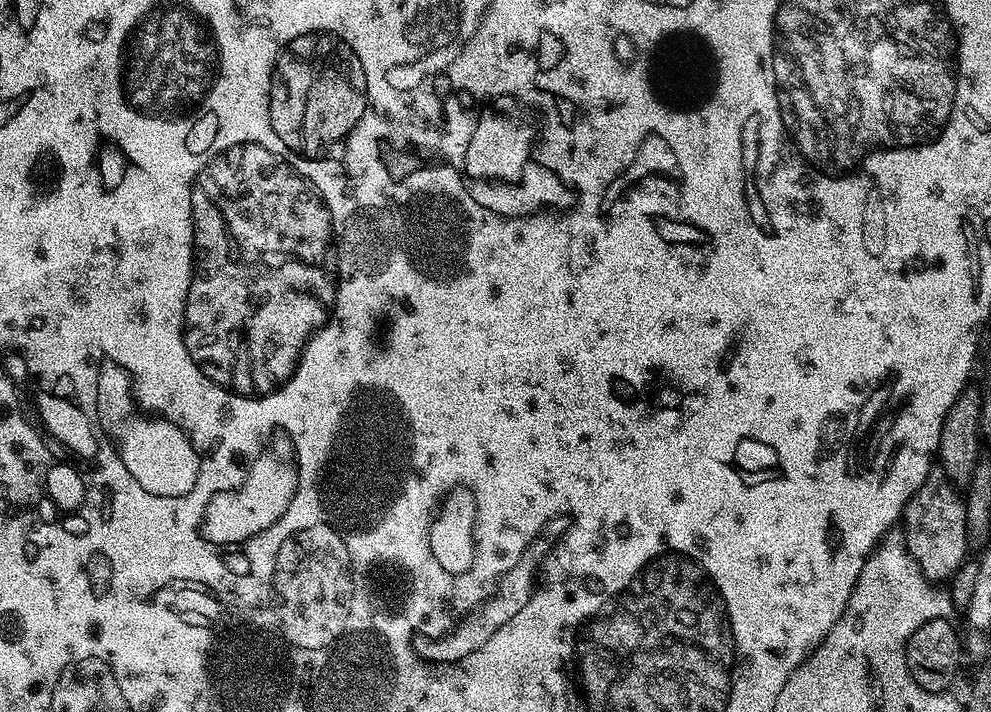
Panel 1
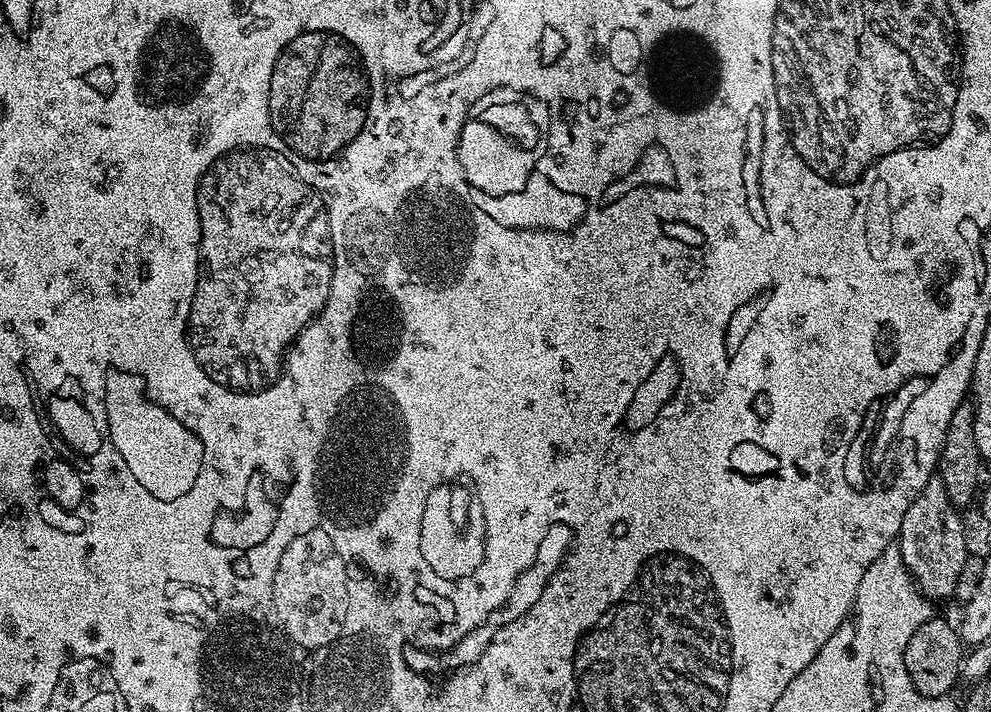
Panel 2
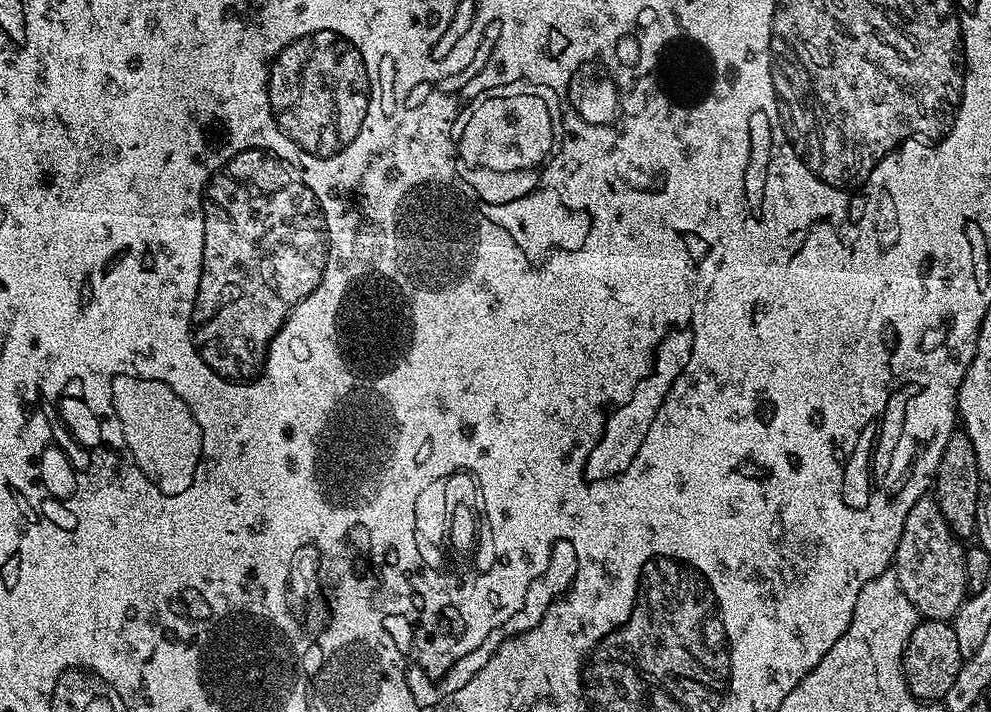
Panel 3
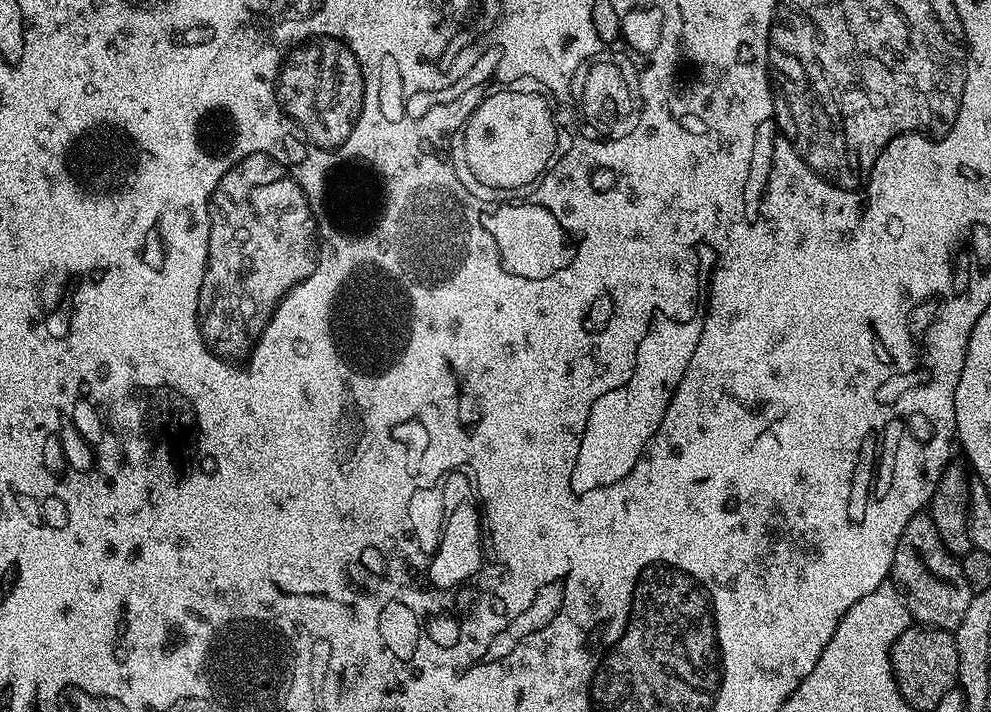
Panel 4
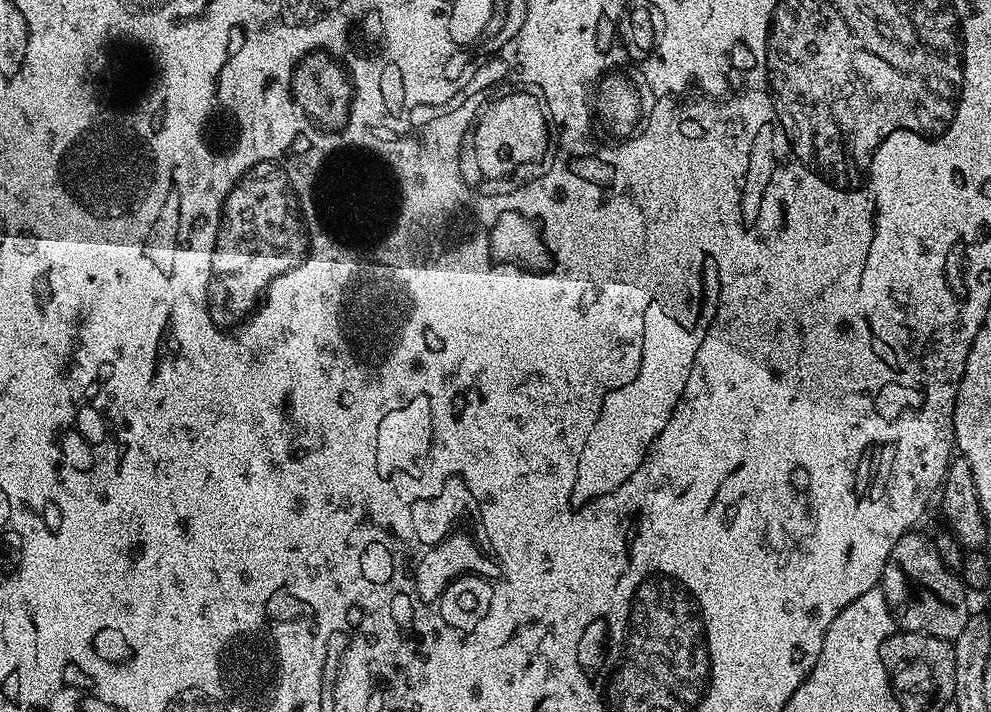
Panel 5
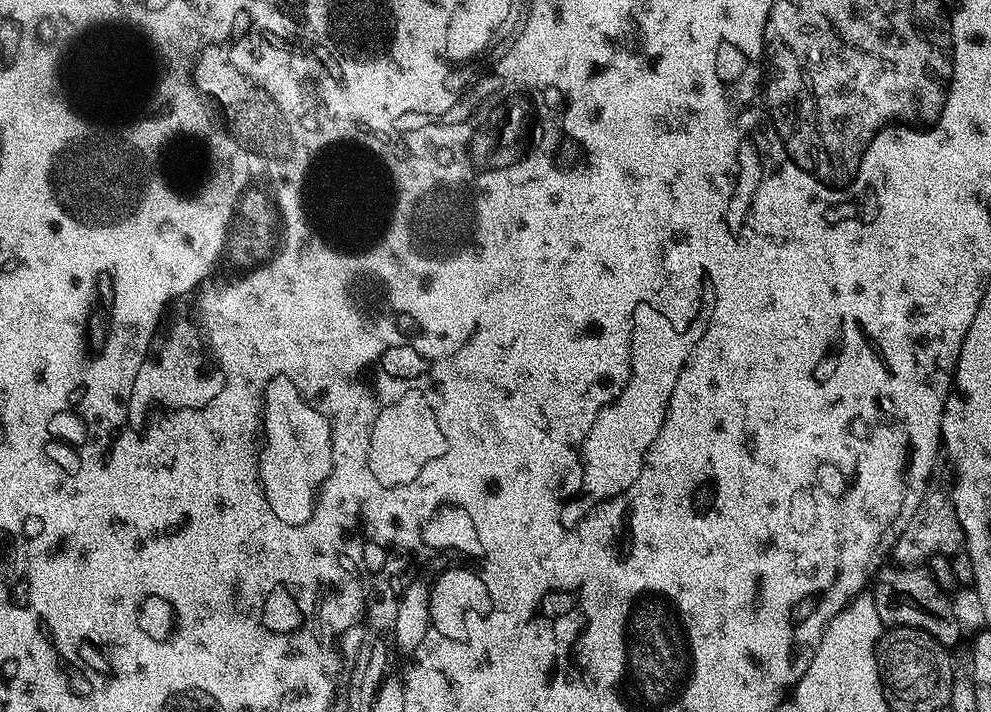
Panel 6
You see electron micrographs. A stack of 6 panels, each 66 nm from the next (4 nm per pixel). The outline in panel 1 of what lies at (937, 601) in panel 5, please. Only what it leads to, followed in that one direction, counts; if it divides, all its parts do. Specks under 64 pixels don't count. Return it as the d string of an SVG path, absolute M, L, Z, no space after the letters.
M944 474L929 475L926 483L912 495L904 507L902 535L908 552L918 562L929 579L934 582L947 581L965 563L968 552L968 523L964 509L965 497L955 492L952 480Z

